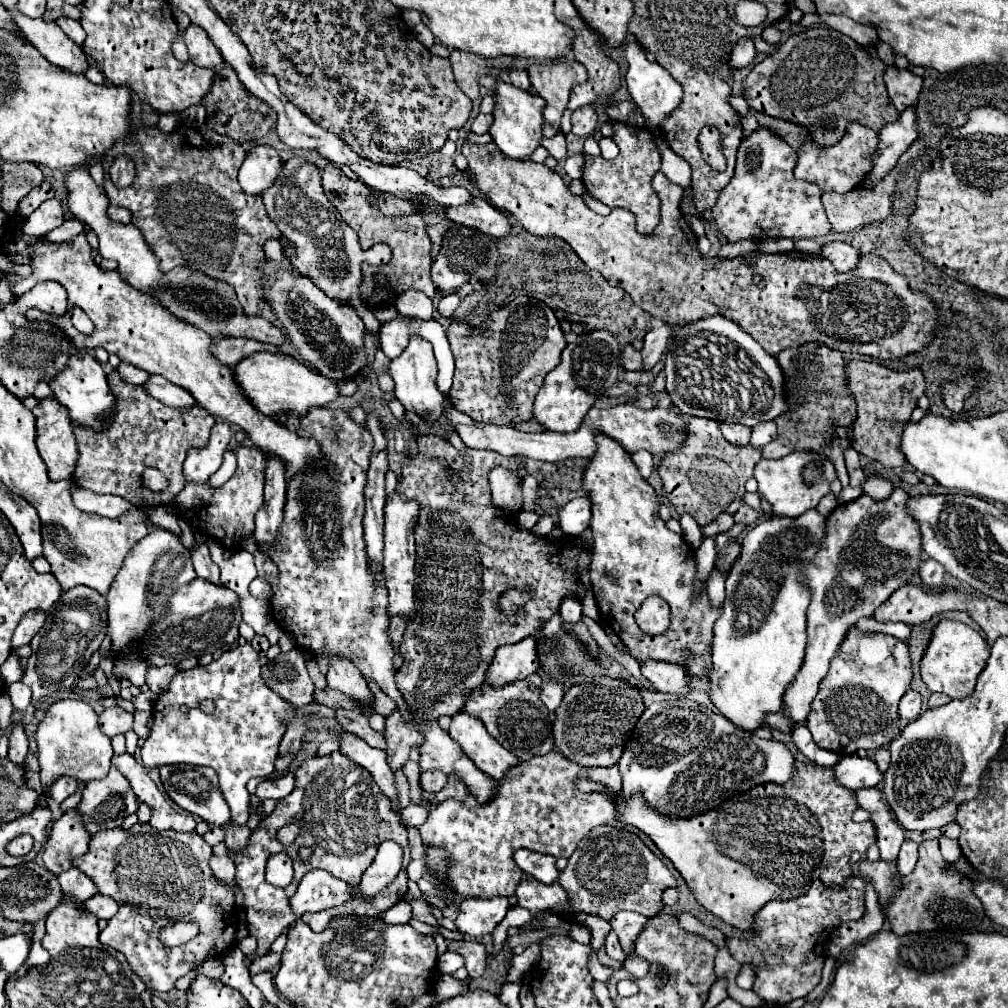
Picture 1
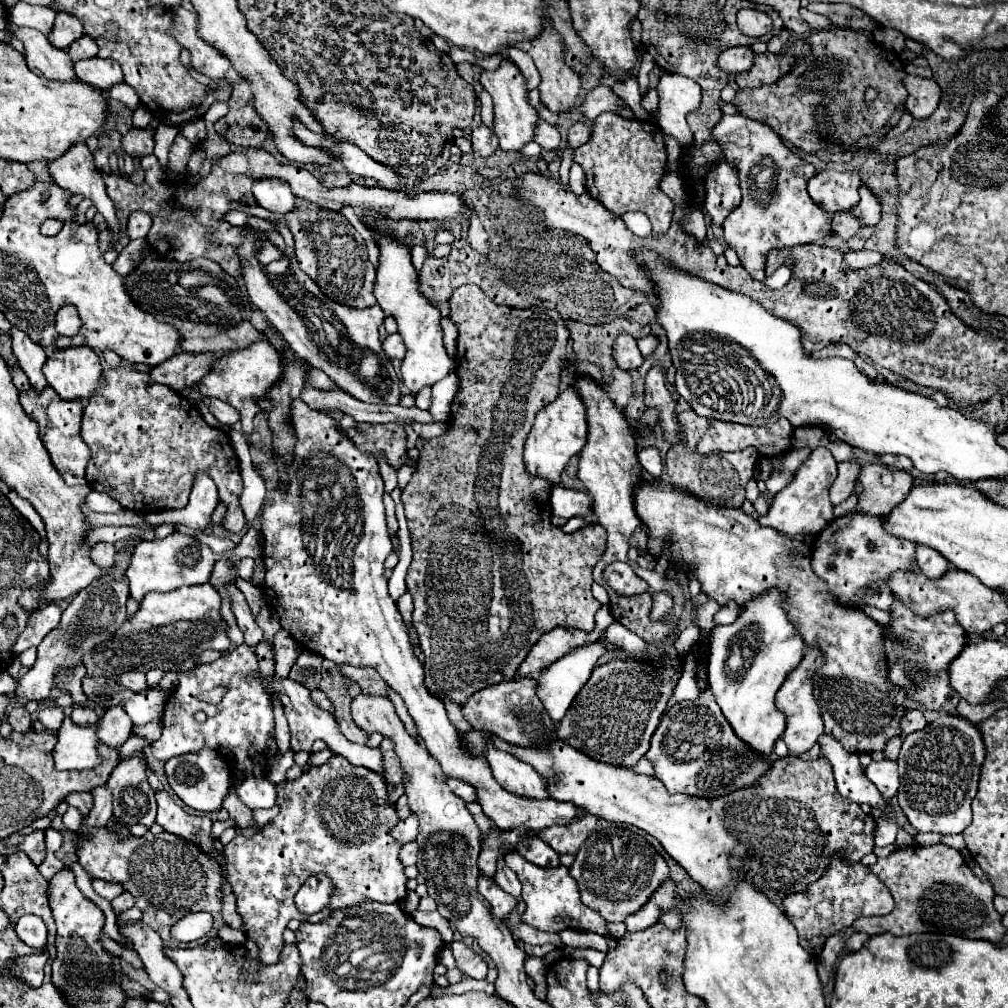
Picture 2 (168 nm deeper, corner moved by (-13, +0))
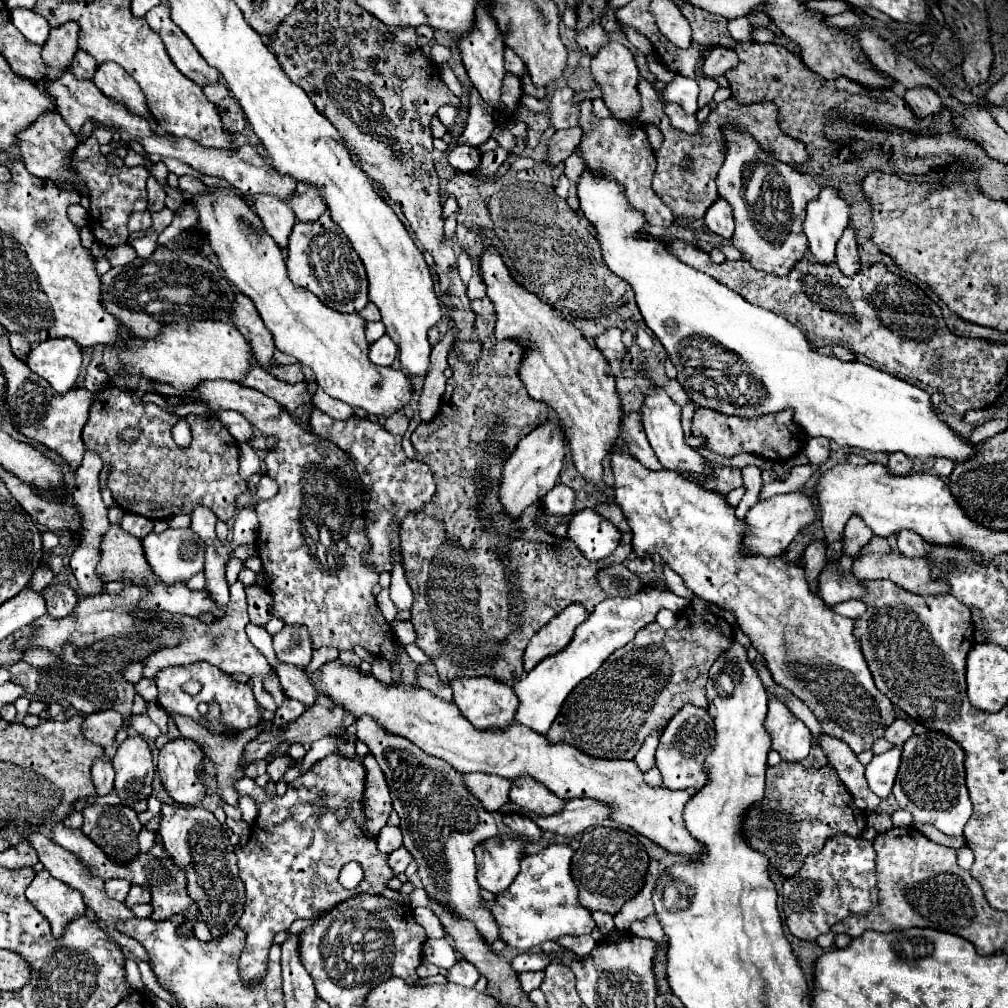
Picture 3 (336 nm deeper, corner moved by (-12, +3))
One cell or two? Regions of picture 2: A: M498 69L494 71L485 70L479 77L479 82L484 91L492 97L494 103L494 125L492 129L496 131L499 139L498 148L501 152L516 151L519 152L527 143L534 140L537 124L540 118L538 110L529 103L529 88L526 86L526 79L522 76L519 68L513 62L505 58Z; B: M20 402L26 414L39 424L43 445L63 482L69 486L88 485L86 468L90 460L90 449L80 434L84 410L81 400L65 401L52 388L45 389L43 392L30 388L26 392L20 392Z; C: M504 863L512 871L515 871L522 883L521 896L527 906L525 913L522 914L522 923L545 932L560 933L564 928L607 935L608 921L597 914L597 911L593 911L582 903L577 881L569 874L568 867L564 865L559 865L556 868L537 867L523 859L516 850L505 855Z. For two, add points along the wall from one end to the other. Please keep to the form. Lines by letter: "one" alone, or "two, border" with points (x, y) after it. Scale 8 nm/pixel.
A: one
B: one
C: one

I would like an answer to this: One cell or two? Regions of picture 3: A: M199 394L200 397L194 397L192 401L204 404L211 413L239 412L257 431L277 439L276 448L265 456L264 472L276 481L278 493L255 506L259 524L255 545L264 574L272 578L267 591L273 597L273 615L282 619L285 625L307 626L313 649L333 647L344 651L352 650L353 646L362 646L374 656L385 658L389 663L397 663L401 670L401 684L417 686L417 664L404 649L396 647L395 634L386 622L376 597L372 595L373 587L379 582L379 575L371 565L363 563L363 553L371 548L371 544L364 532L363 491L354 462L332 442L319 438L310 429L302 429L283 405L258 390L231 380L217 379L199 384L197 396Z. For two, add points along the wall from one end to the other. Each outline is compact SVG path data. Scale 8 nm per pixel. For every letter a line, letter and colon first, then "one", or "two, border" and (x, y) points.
A: one

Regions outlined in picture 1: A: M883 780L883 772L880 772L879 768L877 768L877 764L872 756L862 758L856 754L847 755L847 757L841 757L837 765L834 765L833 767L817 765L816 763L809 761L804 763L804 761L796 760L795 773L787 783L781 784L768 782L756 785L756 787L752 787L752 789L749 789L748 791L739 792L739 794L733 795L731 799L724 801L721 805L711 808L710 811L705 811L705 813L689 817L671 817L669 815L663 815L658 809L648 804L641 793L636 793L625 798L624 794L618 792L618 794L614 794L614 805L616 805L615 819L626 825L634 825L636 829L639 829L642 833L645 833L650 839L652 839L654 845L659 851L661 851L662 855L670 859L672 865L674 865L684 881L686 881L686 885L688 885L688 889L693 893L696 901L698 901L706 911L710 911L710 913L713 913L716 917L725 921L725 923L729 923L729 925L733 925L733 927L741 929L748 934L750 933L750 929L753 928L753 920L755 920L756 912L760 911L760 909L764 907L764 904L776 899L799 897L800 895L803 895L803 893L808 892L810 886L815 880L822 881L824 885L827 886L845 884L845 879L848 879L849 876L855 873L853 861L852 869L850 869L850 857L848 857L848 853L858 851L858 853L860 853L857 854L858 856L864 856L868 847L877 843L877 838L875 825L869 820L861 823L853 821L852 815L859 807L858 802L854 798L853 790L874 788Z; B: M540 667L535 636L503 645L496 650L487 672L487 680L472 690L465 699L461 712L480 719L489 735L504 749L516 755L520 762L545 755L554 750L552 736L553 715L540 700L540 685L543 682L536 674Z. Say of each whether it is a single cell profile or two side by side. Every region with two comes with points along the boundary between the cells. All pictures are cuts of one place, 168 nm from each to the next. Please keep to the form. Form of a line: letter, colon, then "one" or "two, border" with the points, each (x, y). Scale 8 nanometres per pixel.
A: two, border (833, 767), (832, 771), (835, 780), (852, 790)
B: two, border (535, 673), (500, 685), (484, 682)

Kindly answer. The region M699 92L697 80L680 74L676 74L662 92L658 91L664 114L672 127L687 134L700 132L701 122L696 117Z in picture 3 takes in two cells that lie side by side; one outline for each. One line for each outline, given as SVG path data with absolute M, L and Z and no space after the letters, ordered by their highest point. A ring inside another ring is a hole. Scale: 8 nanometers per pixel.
M676 74L663 90L663 95L667 102L680 105L685 114L696 115L699 110L699 92L697 80Z
M658 91L658 97L662 101L664 114L668 116L667 118L670 120L669 122L672 127L682 132L687 132L687 134L694 135L700 132L701 122L698 122L696 115L685 114L680 105L667 102L664 98L663 91Z

